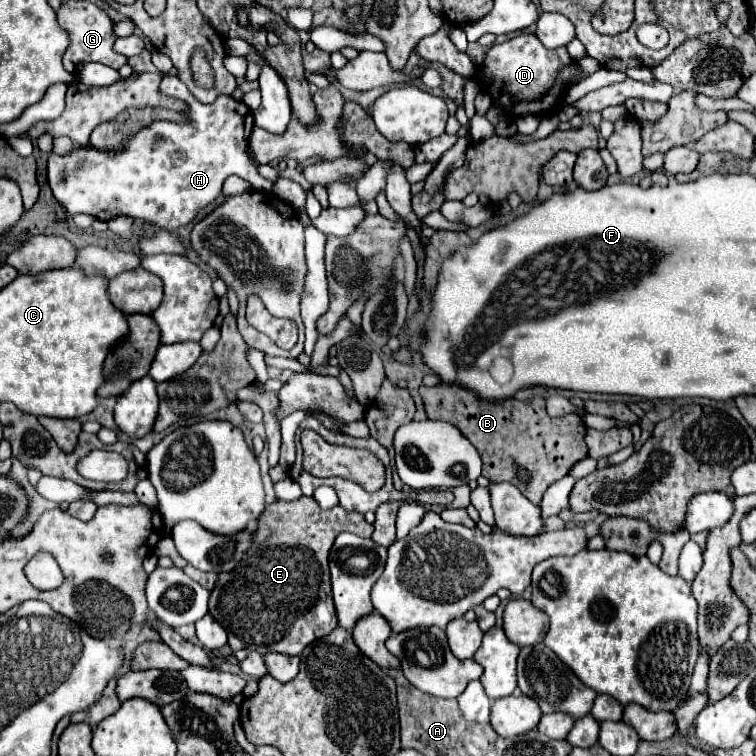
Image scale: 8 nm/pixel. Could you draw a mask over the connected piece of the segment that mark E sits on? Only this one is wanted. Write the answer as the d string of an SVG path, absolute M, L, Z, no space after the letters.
M299 497L295 501L275 499L265 507L263 517L259 517L259 527L253 533L255 543L245 553L243 561L229 573L219 573L217 585L211 591L209 613L225 627L229 633L229 645L233 651L249 649L261 655L269 651L299 655L309 643L319 637L329 635L337 625L337 613L331 601L331 581L329 581L329 549L335 537L343 531L357 533L359 537L371 537L373 525L365 521L361 513L345 511L335 505L333 509L321 509L313 497Z

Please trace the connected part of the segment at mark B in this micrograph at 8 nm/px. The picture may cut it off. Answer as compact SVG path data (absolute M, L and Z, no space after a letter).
M439 383L435 387L421 385L419 393L423 397L429 419L435 419L435 421L439 419L455 425L477 447L483 459L483 477L491 479L493 483L501 483L501 481L513 483L533 505L541 503L545 489L553 481L565 477L577 461L587 457L587 445L583 441L587 427L583 419L575 413L563 415L563 417L549 417L545 411L543 397L531 397L529 401L519 401L515 397L507 397L503 401L483 401L469 389L463 389L461 385L447 385L447 383Z

